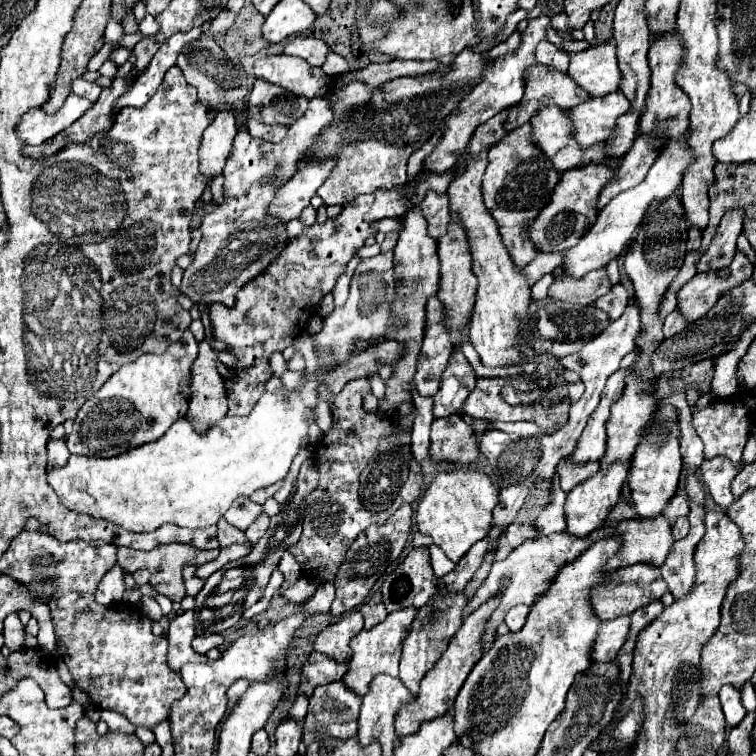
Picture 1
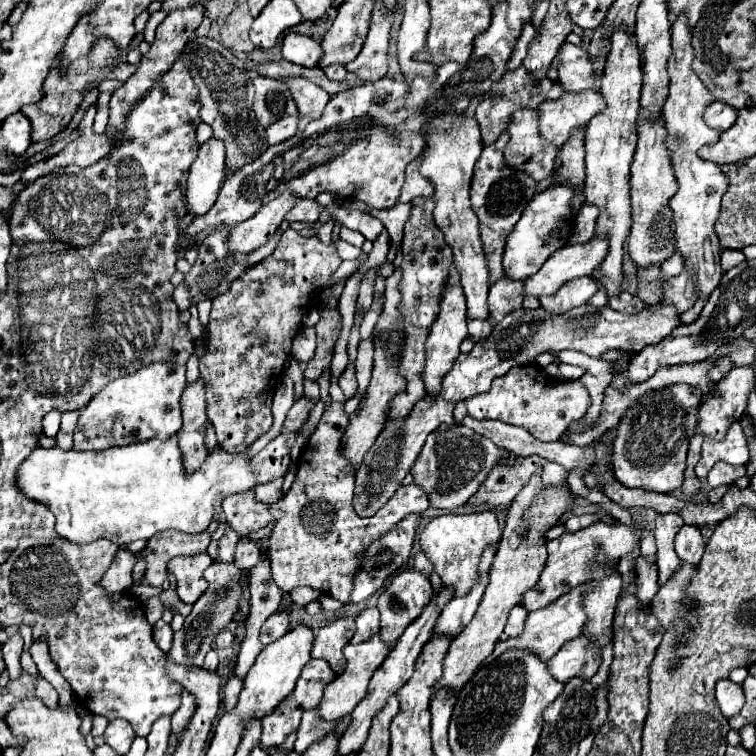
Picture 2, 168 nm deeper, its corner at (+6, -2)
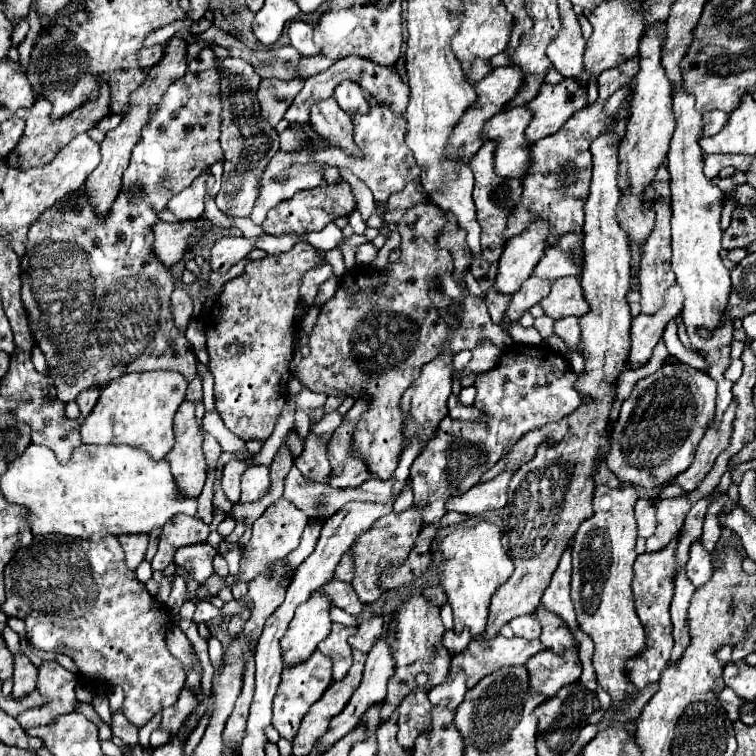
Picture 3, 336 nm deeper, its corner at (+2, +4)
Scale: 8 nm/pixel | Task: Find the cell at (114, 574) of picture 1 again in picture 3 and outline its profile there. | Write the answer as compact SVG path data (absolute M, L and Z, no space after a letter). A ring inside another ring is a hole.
M123 534L119 536L119 542L125 550L125 558L127 558L127 566L131 570L135 570L139 566L139 562L145 558L145 550L147 550L147 542L149 536L147 534Z

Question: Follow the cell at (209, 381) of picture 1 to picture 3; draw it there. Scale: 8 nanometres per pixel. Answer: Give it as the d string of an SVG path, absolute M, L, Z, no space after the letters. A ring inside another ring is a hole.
M183 402L179 406L179 410L175 414L173 430L175 430L175 444L167 452L165 460L171 466L171 474L175 478L179 496L183 496L183 498L199 498L199 494L203 490L203 484L207 480L207 474L205 474L207 472L207 464L205 464L203 450L201 450L203 434L201 434L201 428L197 426L197 420L195 420L195 404L193 402Z

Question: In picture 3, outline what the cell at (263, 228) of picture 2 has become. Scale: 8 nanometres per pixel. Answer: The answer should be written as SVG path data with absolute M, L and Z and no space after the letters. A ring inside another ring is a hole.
M231 236L231 238L221 238L215 242L209 258L209 268L215 272L229 272L231 266L235 266L239 260L243 260L255 246L255 240L245 238L245 236Z

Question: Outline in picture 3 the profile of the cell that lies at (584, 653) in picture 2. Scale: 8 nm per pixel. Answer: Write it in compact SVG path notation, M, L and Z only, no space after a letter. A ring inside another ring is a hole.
M541 650L527 660L525 668L531 690L539 690L545 698L551 698L581 676L581 660L575 650L567 650L563 656L557 656L551 650Z

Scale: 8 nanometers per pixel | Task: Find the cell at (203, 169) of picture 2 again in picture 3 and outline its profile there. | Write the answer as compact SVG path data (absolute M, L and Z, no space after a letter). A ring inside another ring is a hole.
M203 172L199 178L195 178L195 182L185 188L181 194L173 196L169 202L167 202L167 210L171 210L175 214L177 220L195 220L203 214L205 210L205 188L207 188L207 176L209 172Z

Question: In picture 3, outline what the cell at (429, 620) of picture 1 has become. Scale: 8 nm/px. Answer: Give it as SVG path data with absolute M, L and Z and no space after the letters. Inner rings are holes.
M417 676L417 688L403 698L399 706L399 744L405 748L413 748L415 738L431 728L431 702L425 692L427 676Z

